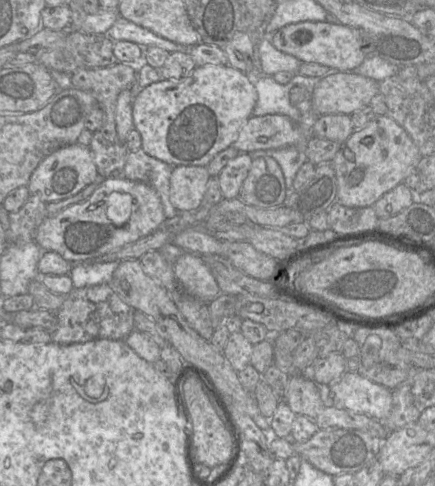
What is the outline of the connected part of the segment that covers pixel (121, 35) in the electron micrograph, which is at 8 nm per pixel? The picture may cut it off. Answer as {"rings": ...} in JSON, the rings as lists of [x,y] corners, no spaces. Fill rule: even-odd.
{"rings":[[[119,16],[112,27],[106,32],[114,42],[130,41],[141,46],[156,46],[170,52],[187,51],[191,46],[184,46],[169,41],[154,32],[143,28],[121,16]]]}

